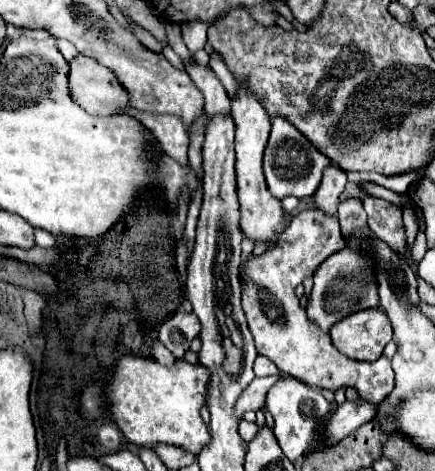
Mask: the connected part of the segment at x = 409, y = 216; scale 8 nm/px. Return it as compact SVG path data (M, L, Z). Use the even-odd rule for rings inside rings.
M404 209L404 229L406 229L406 243L414 245L416 233L418 233L418 223L416 223L416 217L410 209Z

